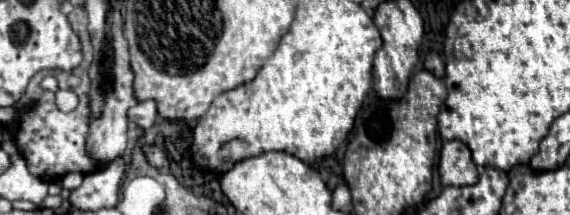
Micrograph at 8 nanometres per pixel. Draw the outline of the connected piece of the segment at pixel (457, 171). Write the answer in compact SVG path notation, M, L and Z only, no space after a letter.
M461 141L443 143L438 170L443 187L475 185L475 181L479 181L477 165L471 159L471 149L467 149L467 145L463 145Z

